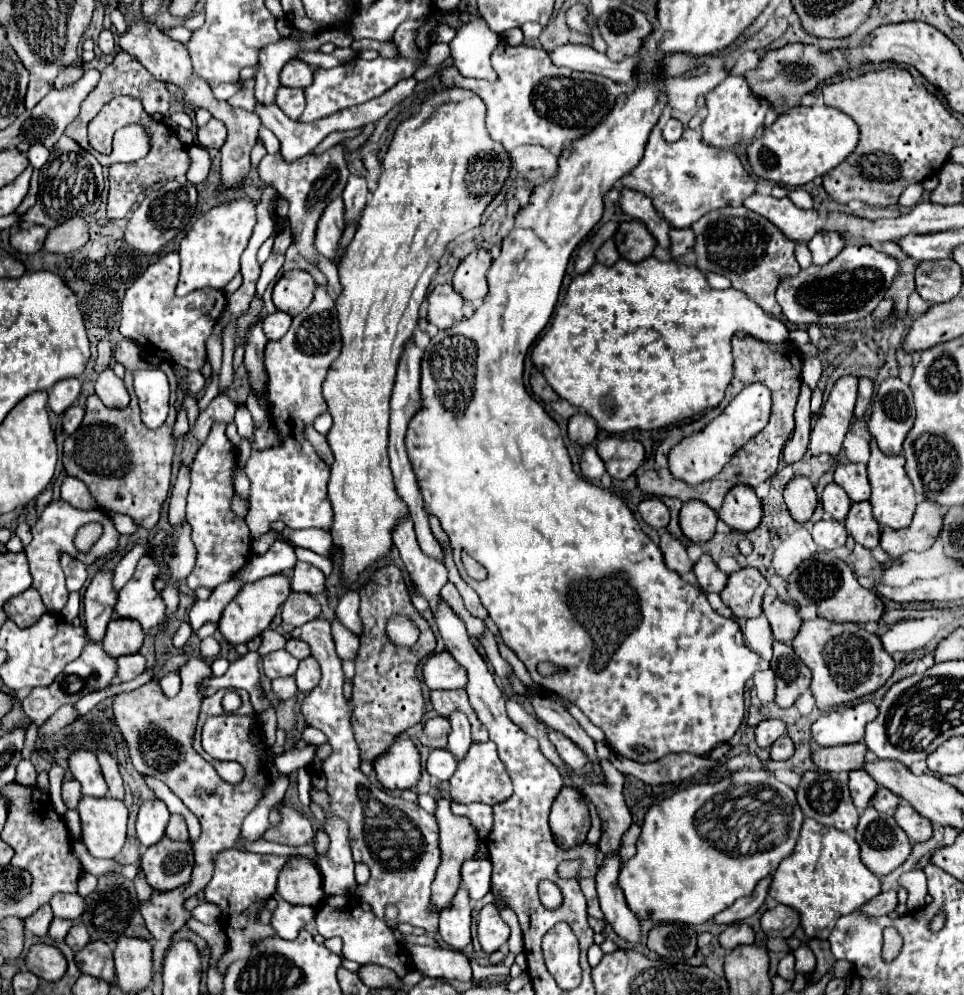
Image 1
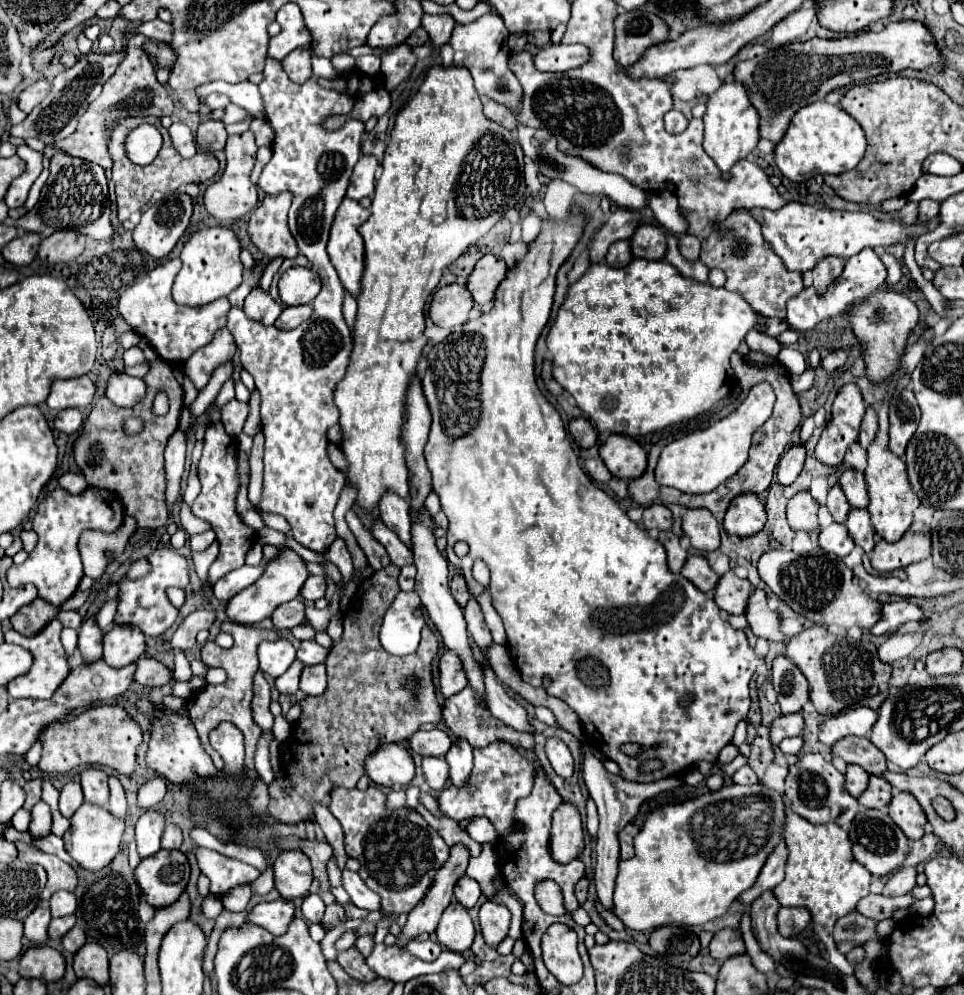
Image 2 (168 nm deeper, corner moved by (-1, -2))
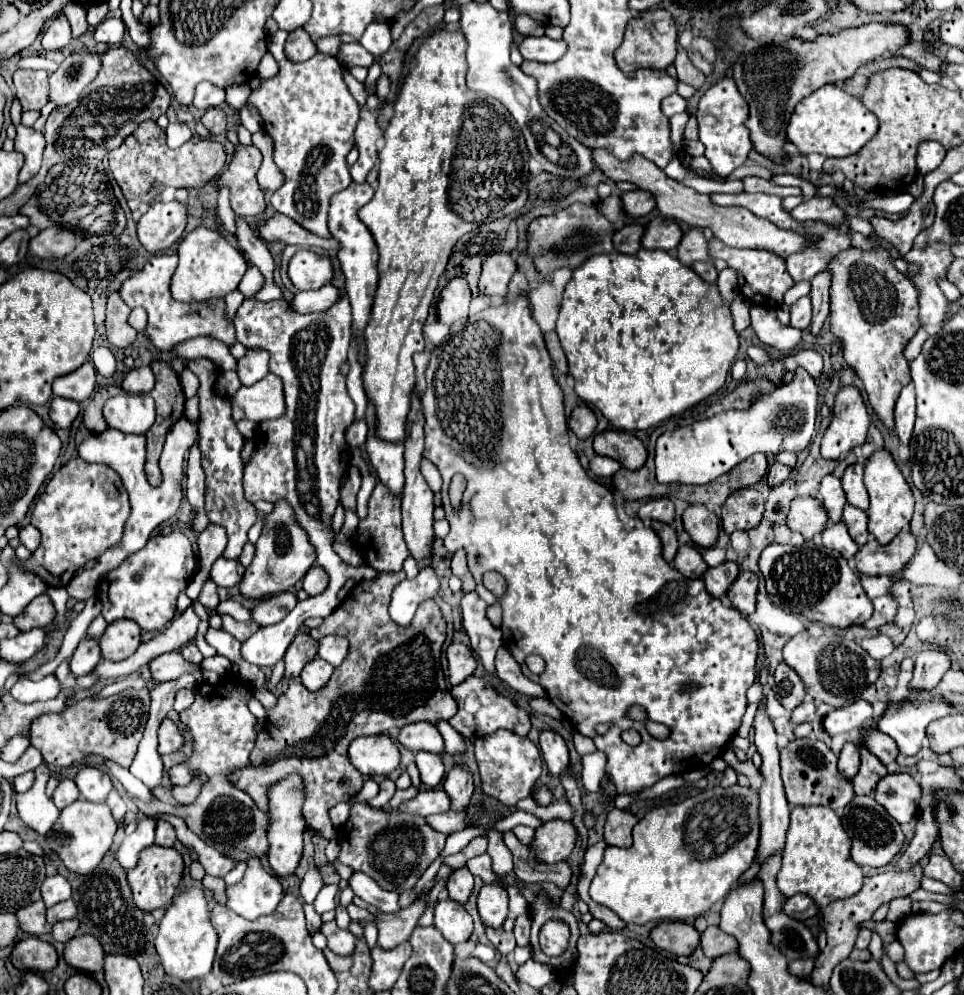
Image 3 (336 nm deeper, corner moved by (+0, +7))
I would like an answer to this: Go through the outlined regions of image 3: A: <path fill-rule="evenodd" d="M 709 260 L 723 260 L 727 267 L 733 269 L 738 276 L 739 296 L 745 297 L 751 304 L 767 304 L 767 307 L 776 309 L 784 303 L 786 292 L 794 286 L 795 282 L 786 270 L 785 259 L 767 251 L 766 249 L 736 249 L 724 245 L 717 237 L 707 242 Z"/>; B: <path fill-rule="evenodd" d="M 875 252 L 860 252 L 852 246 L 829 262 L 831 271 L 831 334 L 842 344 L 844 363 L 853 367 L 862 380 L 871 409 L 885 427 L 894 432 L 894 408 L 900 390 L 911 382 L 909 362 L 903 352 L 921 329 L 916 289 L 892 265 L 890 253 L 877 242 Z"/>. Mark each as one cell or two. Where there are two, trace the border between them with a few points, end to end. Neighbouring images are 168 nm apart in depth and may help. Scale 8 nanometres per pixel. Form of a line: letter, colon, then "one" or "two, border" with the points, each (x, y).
A: one
B: one

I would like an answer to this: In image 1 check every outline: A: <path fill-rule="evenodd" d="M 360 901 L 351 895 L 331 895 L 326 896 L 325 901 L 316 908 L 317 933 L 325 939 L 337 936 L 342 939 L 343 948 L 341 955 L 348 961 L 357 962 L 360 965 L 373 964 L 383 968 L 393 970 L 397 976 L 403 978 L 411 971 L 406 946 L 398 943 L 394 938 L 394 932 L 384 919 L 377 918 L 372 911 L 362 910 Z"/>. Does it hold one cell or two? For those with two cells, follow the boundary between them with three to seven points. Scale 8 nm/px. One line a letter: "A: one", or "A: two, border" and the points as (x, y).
A: one

